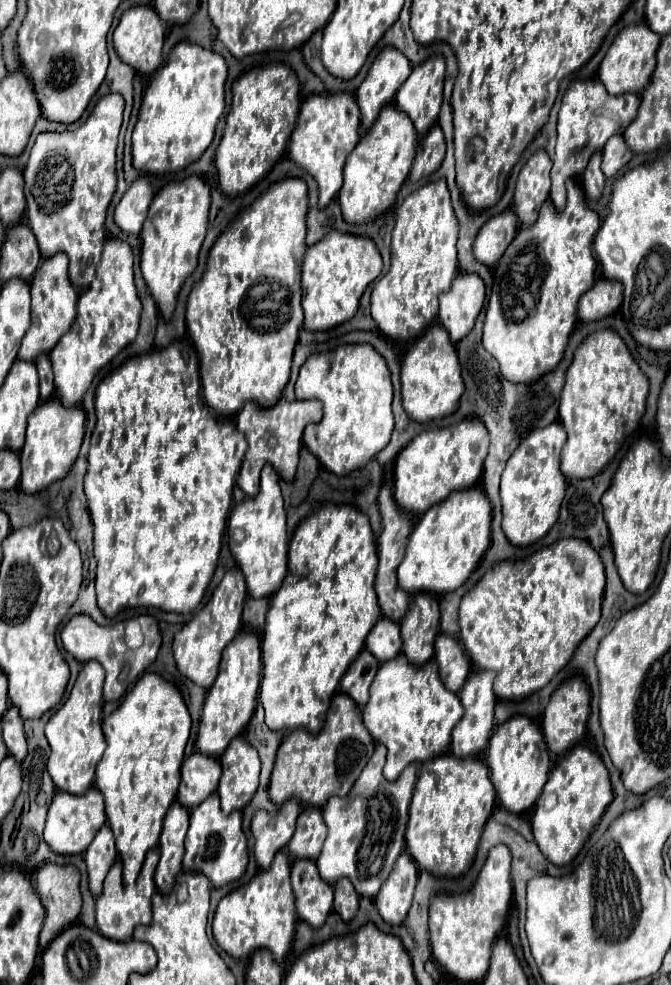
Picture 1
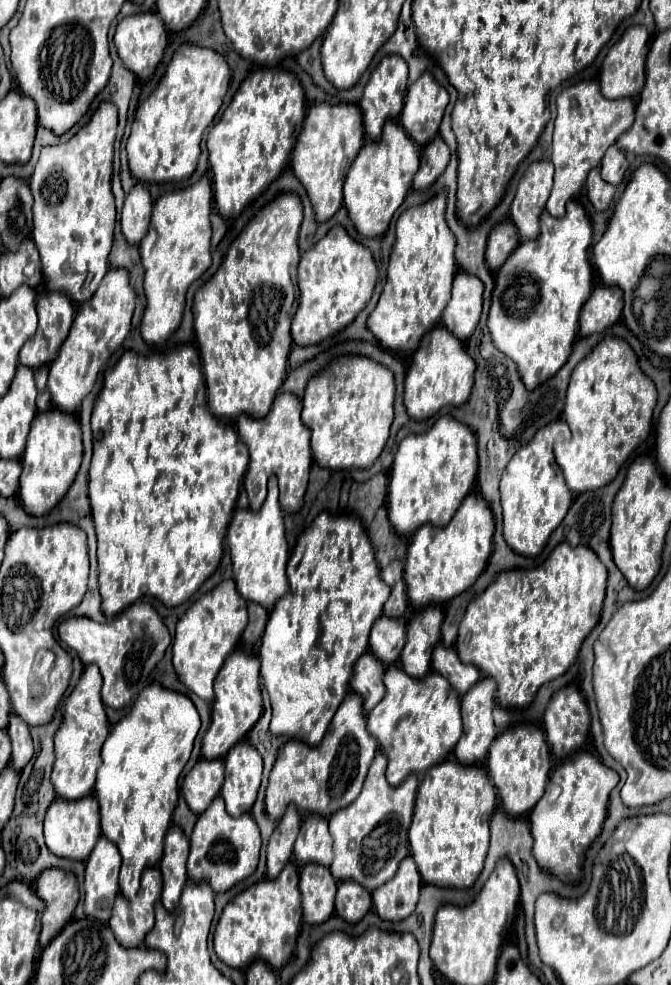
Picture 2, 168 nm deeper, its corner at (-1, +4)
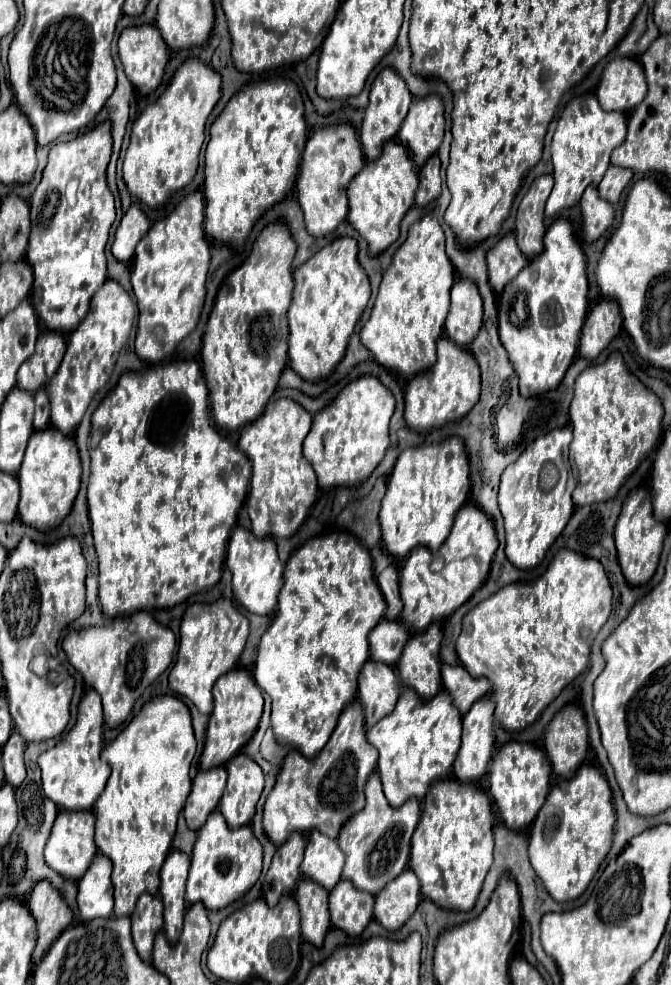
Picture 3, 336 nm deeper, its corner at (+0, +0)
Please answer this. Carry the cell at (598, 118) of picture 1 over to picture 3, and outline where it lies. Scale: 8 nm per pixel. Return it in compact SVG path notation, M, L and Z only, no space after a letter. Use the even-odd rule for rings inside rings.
M594 95L576 97L564 107L554 137L552 137L552 165L554 165L554 189L546 203L546 217L556 217L562 209L574 207L588 185L598 185L610 167L612 151L626 137L626 115L604 113Z

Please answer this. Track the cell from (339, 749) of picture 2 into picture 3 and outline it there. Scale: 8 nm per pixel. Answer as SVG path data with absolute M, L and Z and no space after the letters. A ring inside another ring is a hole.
M352 701L342 711L332 737L318 757L306 759L298 751L286 755L278 781L270 791L262 813L268 839L274 845L282 845L290 833L308 833L312 829L318 829L320 833L336 839L344 821L364 809L364 785L366 779L376 771L376 765L378 751L366 741L362 705Z

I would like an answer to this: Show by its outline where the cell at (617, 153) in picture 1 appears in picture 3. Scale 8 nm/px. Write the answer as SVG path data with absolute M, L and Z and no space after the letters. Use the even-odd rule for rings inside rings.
M610 165L602 183L598 185L598 195L606 201L610 201L612 205L616 205L626 189L626 185L630 183L632 179L632 171L630 169L624 169L624 167L616 167L616 165Z

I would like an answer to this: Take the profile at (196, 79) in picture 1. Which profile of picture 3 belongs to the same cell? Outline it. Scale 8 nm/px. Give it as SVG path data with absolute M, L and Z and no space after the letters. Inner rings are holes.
M188 59L178 67L160 99L142 111L132 125L130 145L122 165L130 195L152 209L160 209L172 193L192 183L198 169L198 153L204 143L206 119L220 99L220 83L220 73L200 59Z

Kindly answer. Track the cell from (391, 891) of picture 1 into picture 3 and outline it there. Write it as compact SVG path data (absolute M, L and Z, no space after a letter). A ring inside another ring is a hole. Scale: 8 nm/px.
M406 869L396 877L396 881L388 883L388 887L376 895L374 917L388 931L398 931L412 917L420 901L422 895L418 879L410 869Z

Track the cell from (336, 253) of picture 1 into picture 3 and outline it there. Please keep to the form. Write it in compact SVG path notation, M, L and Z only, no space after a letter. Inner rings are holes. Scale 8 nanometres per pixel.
M340 237L320 249L314 257L310 257L304 265L300 265L294 271L294 295L292 295L292 305L288 311L288 323L290 323L290 347L288 347L288 365L306 381L318 383L322 379L328 379L336 365L342 361L350 335L354 333L354 327L364 313L368 299L370 299L370 283L368 275L360 267L358 259L358 247L352 237Z

